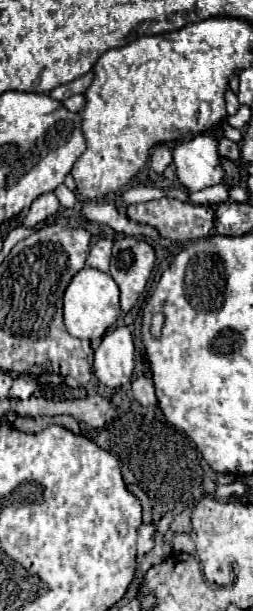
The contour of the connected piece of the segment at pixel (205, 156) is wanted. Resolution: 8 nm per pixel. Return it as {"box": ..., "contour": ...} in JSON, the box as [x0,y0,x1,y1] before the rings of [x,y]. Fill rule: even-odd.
{"box":[173,133,223,191],"contour":[[[199,133],[175,143],[173,161],[177,167],[177,179],[189,191],[201,191],[223,181],[217,147],[219,139],[213,133]]]}

